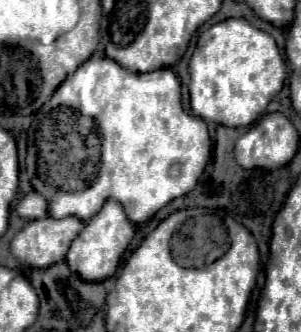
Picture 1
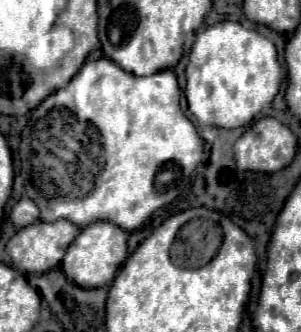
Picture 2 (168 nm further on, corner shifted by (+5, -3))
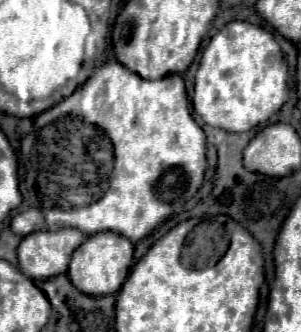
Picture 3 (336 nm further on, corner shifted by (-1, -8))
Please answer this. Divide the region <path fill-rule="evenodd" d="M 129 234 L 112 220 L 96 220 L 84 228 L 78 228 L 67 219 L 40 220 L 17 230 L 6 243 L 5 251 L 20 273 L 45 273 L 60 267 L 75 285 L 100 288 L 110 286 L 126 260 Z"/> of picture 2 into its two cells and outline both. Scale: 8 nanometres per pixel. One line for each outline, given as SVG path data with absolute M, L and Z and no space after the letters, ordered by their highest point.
M67 219L52 222L40 220L27 227L20 228L6 243L5 251L12 259L14 269L20 273L45 273L61 266L66 248L79 235L81 228Z
M96 220L81 228L69 247L66 248L61 271L75 285L83 288L100 288L110 286L119 268L127 258L127 241L129 232L112 223L112 220Z

